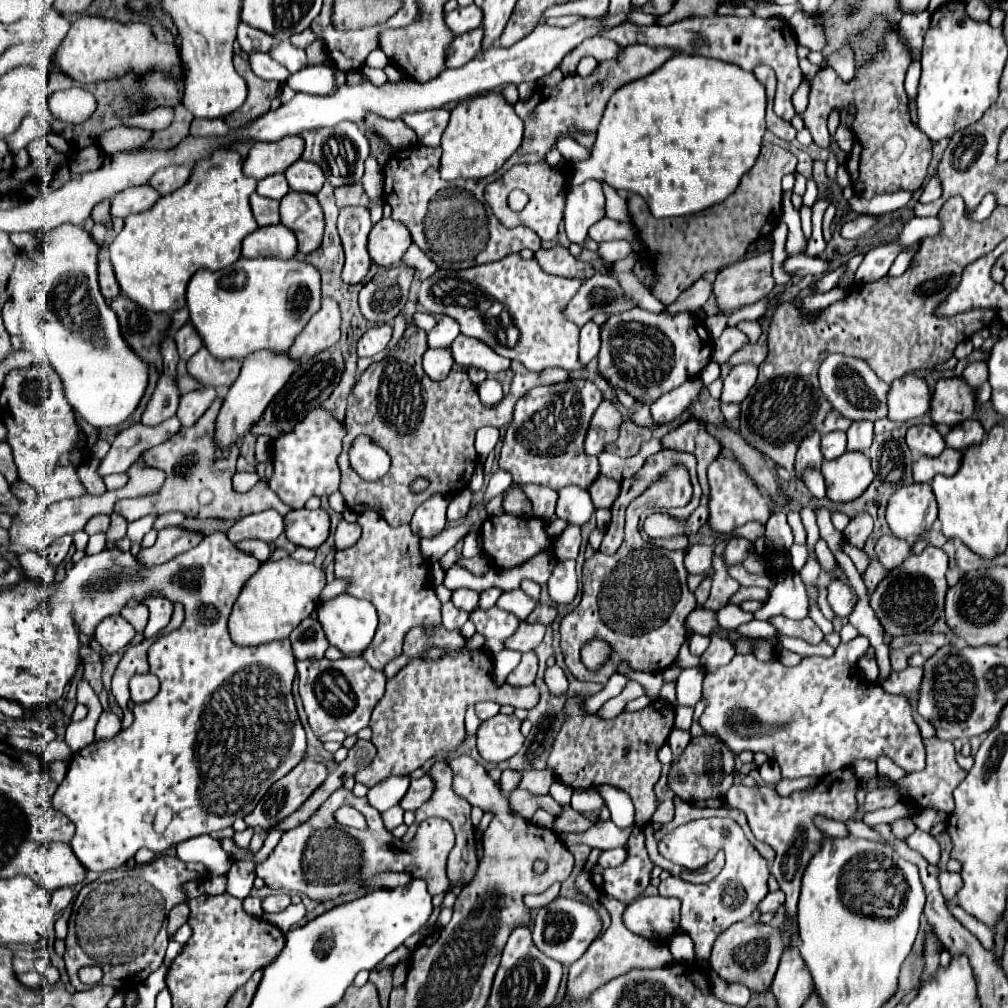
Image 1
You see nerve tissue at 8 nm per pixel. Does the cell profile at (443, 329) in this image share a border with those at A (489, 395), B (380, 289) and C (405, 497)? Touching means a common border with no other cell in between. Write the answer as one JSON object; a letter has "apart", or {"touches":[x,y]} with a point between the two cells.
{"A":"apart","B":"apart","C":{"touches":[426,340]}}

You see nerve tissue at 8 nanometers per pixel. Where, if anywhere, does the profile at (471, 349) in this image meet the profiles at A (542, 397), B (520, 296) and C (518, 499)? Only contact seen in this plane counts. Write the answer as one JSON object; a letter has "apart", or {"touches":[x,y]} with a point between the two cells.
{"A":"apart","B":{"touches":[488,346]},"C":"apart"}

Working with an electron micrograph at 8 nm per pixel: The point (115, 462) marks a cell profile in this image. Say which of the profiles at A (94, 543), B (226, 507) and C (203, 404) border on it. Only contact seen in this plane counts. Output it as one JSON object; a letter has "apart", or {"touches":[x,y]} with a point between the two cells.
{"A":"apart","B":{"touches":[162,442]},"C":{"touches":[179,420]}}

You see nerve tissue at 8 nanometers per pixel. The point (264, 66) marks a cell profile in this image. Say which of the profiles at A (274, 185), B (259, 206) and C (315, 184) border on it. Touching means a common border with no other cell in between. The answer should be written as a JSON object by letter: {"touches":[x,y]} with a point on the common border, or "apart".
{"A":"apart","B":"apart","C":"apart"}

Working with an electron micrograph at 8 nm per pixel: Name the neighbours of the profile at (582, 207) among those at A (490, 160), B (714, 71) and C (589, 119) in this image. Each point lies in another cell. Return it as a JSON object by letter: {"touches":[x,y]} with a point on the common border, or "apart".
{"A":"apart","B":{"touches":[586,180]},"C":"apart"}

